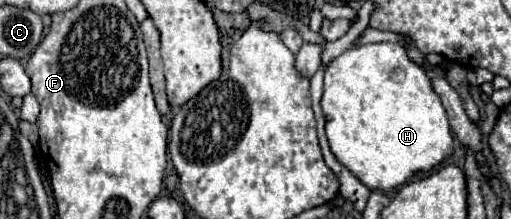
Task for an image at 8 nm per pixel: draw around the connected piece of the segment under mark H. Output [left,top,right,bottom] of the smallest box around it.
[320,42,454,192]

